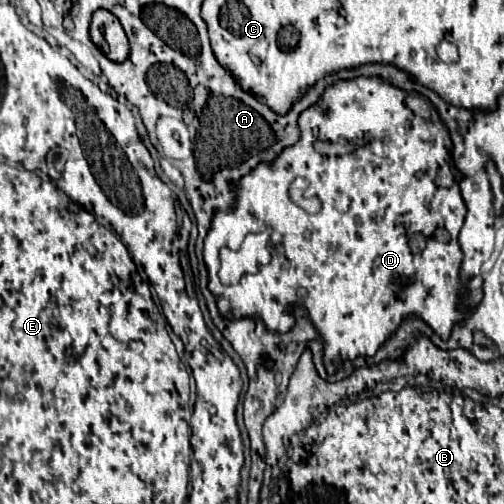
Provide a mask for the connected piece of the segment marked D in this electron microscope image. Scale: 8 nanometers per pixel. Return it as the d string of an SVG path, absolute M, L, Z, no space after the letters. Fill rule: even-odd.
M358 77L328 87L322 95L322 103L300 115L300 141L282 151L272 167L260 163L250 175L238 181L236 207L232 213L216 213L204 239L210 291L226 295L230 307L234 307L234 315L262 315L262 321L272 331L288 331L294 325L288 305L306 307L314 327L318 327L326 339L326 367L330 367L330 373L334 373L344 359L354 359L358 355L372 357L398 329L402 315L410 315L410 311L426 319L442 339L450 337L456 321L470 315L460 307L464 299L460 295L462 251L458 247L458 231L464 223L466 205L458 189L460 175L450 157L452 141L436 113L429 120L418 117L404 105L404 99L404 91L380 77ZM300 175L310 183L306 197L320 199L322 207L318 213L307 213L290 199L289 186L292 179ZM262 227L272 229L268 241L272 261L260 265L260 271L254 275L242 275L236 285L218 283L220 249L240 247L248 233L260 233ZM436 229L444 229L450 235L448 243L434 239ZM412 235L426 237L424 245L412 243Z

